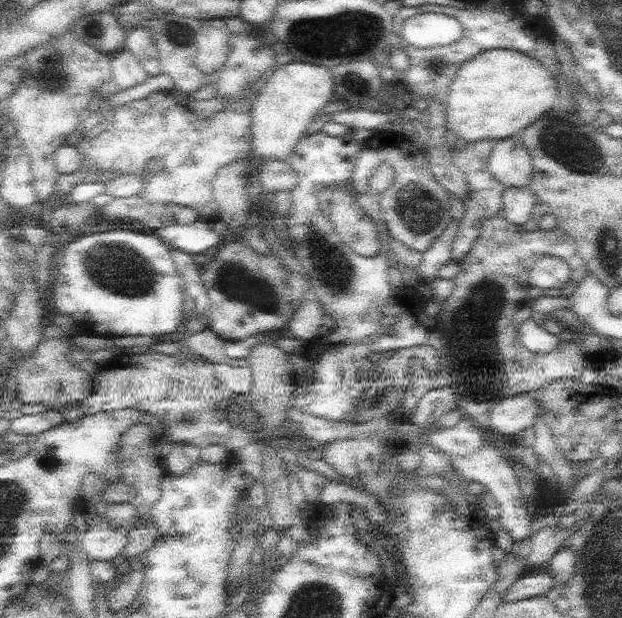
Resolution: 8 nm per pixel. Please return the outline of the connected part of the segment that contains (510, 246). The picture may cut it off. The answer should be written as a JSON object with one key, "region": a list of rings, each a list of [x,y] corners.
{"region":[[[501,212],[494,214],[491,218],[486,218],[482,227],[479,228],[479,237],[471,251],[459,261],[460,270],[454,278],[456,287],[453,294],[441,302],[441,312],[438,315],[440,327],[443,330],[440,338],[441,340],[447,339],[447,350],[453,360],[453,370],[457,375],[457,378],[449,386],[458,397],[458,406],[468,419],[488,437],[495,439],[503,437],[502,455],[510,461],[519,457],[518,440],[505,436],[492,427],[490,412],[493,408],[510,396],[525,393],[536,395],[545,385],[559,381],[561,378],[578,378],[581,372],[587,368],[581,346],[570,336],[565,336],[553,352],[535,353],[523,346],[518,329],[513,324],[513,314],[526,305],[524,298],[529,294],[531,288],[528,281],[531,267],[536,260],[545,255],[564,258],[571,269],[570,280],[576,285],[581,284],[588,274],[587,265],[579,255],[575,242],[562,228],[555,227],[552,230],[540,228],[534,232],[527,232],[527,230],[523,230],[522,225],[509,222]]]}

